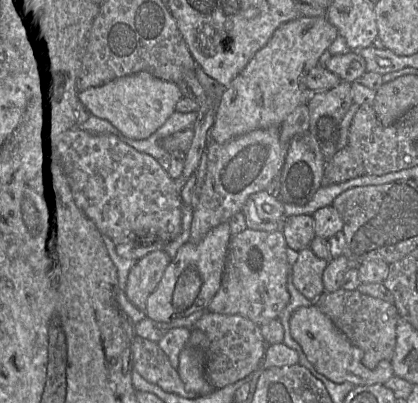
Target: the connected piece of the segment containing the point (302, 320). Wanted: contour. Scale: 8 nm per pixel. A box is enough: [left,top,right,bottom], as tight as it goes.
[289,304,394,386]

